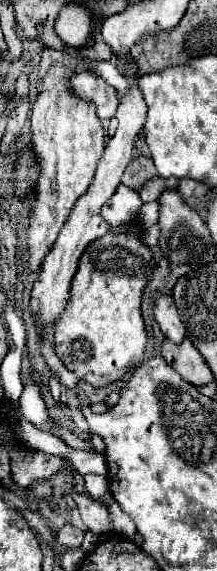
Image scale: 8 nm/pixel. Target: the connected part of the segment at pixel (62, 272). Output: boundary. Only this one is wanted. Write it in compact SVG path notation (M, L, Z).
M125 62L121 66L123 70L123 76L129 80L129 88L127 92L123 94L121 98L121 104L117 108L117 114L115 118L119 120L119 126L117 126L117 132L115 136L107 142L105 146L105 152L97 164L97 172L95 172L95 180L91 180L91 186L89 190L75 202L75 208L71 210L67 222L63 224L63 228L59 230L59 236L55 240L55 244L51 246L49 254L45 256L43 260L43 266L41 266L41 272L33 284L33 290L31 290L31 302L29 302L29 308L31 308L31 314L33 316L39 316L43 320L43 326L47 328L49 324L53 324L57 320L57 316L63 312L63 306L67 304L67 298L69 298L69 286L71 286L71 280L77 272L77 264L79 264L79 258L81 254L85 252L87 244L91 244L93 240L99 240L103 238L107 232L129 232L133 230L131 226L129 228L113 228L109 226L103 218L101 218L101 206L115 194L117 186L121 184L121 176L127 168L127 164L131 162L131 156L133 156L133 148L135 148L135 138L137 134L143 130L143 124L145 124L145 116L147 116L147 104L143 100L143 94L139 92L139 86L137 86L137 78L139 78L139 70L131 64L131 62Z

